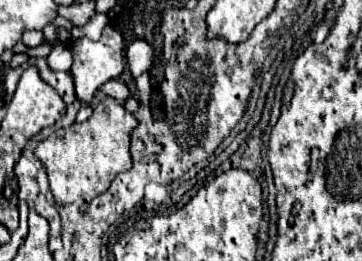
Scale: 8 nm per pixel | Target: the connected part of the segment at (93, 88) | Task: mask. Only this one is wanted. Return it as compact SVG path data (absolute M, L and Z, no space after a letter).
M107 25L103 29L103 35L99 41L91 41L87 37L75 39L71 43L71 51L73 51L73 67L69 69L75 81L75 95L79 101L89 103L93 99L93 95L99 91L99 87L111 79L117 79L123 73L125 67L125 43L119 31L115 31L111 25Z

